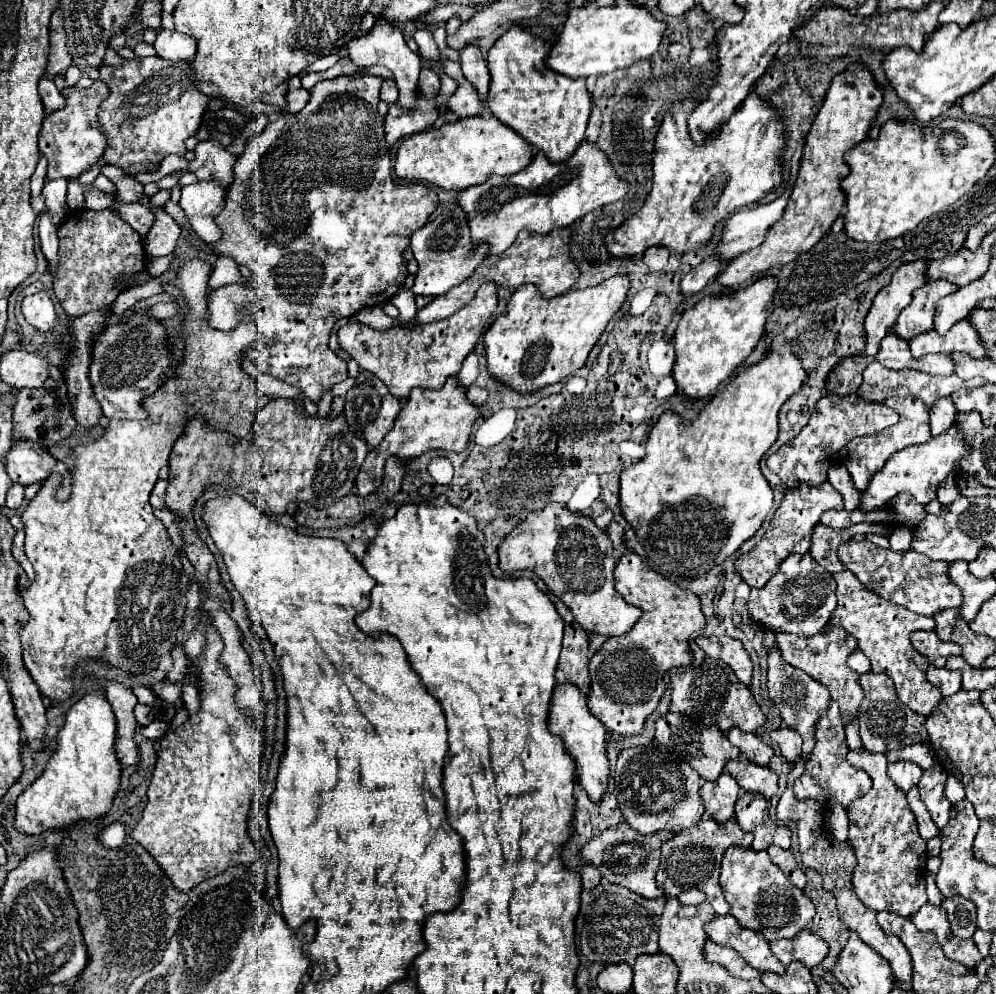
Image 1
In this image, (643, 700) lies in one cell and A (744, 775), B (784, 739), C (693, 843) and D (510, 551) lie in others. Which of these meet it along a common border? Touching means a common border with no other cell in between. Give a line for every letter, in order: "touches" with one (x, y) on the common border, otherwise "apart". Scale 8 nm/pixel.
A: apart
B: apart
C: apart
D: touches (626, 603)

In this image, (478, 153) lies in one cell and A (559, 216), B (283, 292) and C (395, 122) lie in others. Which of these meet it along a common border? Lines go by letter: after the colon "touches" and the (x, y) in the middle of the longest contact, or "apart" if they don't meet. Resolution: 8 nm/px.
A: touches (499, 175)
B: touches (423, 184)
C: touches (414, 133)

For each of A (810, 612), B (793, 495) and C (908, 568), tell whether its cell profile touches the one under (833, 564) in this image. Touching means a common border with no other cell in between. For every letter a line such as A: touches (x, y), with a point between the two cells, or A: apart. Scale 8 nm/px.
A: touches (820, 564)
B: touches (811, 535)
C: touches (838, 556)

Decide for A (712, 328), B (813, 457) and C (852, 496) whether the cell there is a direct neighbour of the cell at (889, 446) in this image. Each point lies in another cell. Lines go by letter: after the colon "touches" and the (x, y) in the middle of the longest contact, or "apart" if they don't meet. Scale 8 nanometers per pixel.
A: apart
B: touches (873, 433)
C: touches (850, 477)

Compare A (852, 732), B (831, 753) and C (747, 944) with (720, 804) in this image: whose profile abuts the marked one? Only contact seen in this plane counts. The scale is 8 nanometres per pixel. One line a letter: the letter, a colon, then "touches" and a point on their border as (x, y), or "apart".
A: apart
B: apart
C: apart

